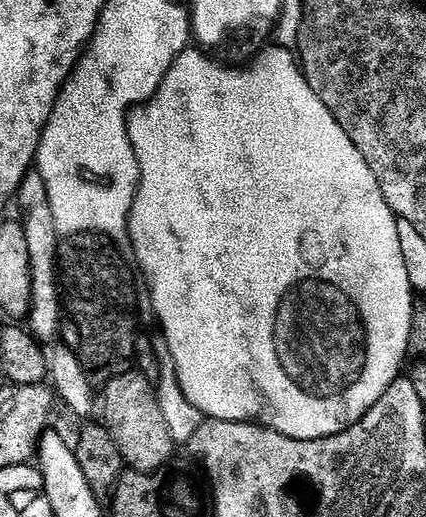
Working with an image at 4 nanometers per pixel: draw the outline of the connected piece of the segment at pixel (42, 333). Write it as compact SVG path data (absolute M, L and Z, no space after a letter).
M38 171L25 175L17 194L17 205L23 208L21 220L25 227L25 239L29 243L29 257L33 267L33 283L31 284L31 312L29 329L40 342L51 341L59 333L59 313L61 317L61 290L57 262L59 259L59 242L61 235L57 231L57 223L53 223L53 207L49 203L49 195L45 187L45 179L41 179Z

